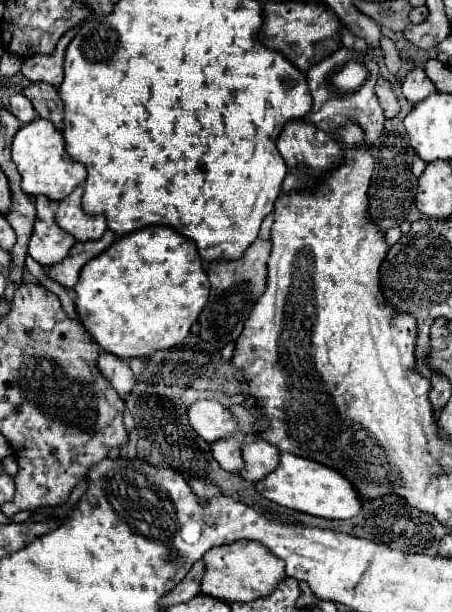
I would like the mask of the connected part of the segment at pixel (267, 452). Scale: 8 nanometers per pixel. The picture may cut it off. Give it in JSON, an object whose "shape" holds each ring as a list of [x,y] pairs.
{"shape":[[[257,439],[253,443],[247,443],[243,445],[245,467],[241,469],[239,475],[251,483],[257,483],[259,477],[265,477],[267,473],[277,469],[279,457],[281,457],[281,451],[275,449],[275,445],[271,445],[269,441]]]}

